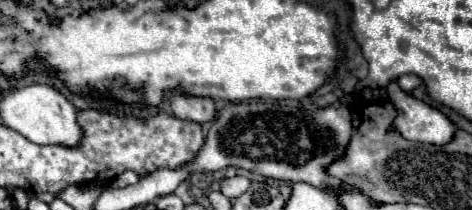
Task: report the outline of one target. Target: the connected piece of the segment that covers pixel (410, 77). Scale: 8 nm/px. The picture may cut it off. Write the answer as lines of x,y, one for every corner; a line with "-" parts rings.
406,74
406,76
400,76
398,78
398,84
400,84
400,88
404,92
412,92
414,88
418,88
422,84
422,80
418,76
414,76
414,74

